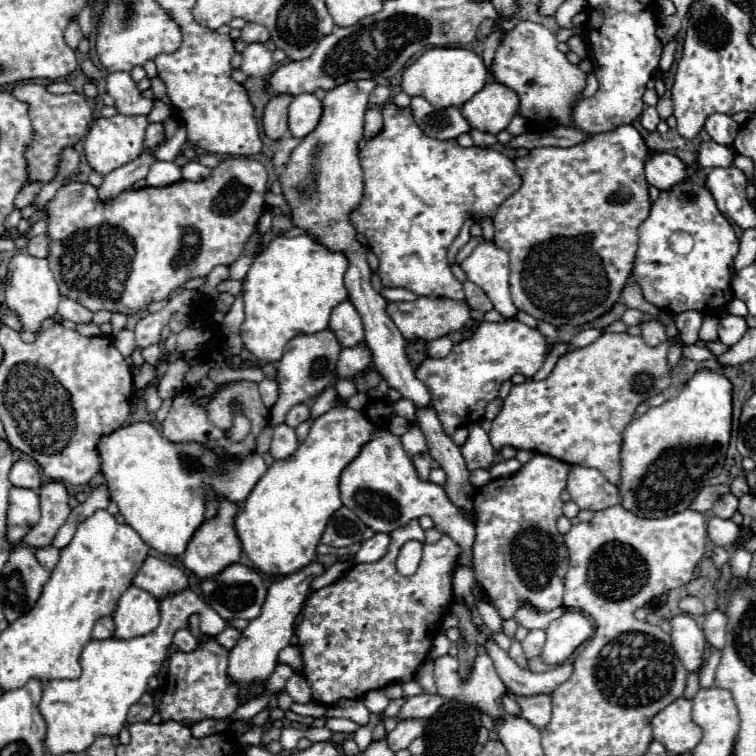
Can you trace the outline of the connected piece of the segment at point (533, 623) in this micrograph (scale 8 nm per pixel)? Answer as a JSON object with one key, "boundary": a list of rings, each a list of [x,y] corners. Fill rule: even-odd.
{"boundary":[[[560,606],[560,608],[552,610],[552,612],[546,612],[546,614],[530,612],[530,610],[522,608],[522,610],[518,610],[518,612],[516,612],[516,622],[518,622],[518,624],[522,624],[522,626],[526,626],[528,630],[532,630],[532,628],[546,628],[552,620],[560,618],[564,612],[566,612],[566,608],[564,608],[564,606]]]}

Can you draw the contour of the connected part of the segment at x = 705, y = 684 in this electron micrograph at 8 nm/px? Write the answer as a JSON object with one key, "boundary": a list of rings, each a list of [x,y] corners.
{"boundary":[[[714,650],[712,656],[708,658],[704,670],[700,672],[700,688],[710,688],[714,686],[714,670],[718,666],[718,660],[720,660],[720,650]]]}

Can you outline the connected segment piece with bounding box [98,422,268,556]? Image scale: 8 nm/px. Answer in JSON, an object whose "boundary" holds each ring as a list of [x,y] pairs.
{"boundary":[[[138,422],[126,424],[114,430],[110,436],[102,436],[100,440],[100,458],[102,458],[102,472],[106,474],[106,484],[110,486],[112,500],[118,504],[120,514],[126,518],[138,536],[154,550],[166,556],[182,556],[186,544],[192,540],[194,532],[206,520],[206,500],[224,498],[234,504],[242,504],[256,482],[264,476],[268,466],[264,468],[264,458],[258,452],[246,454],[244,458],[230,456],[228,452],[216,454],[212,444],[200,442],[170,442],[166,440],[152,424]]]}

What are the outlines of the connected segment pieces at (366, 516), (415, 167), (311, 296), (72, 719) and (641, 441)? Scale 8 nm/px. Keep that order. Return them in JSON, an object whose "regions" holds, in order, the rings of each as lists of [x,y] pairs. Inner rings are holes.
{"regions":[[[[386,430],[374,432],[374,438],[362,448],[354,462],[344,468],[340,478],[340,494],[344,506],[356,512],[356,516],[374,532],[390,534],[392,530],[408,524],[414,518],[420,518],[422,514],[430,516],[442,534],[448,534],[456,544],[460,544],[460,564],[472,566],[472,544],[476,536],[474,516],[458,508],[442,486],[420,480],[412,458],[402,450],[398,436]]],[[[388,104],[382,114],[384,128],[360,150],[366,186],[360,206],[350,214],[350,222],[368,238],[372,252],[378,256],[378,272],[384,286],[406,288],[416,296],[448,296],[452,300],[462,300],[464,290],[450,270],[448,248],[470,214],[474,214],[476,220],[486,216],[492,218],[498,206],[520,188],[520,176],[514,170],[514,162],[490,148],[462,148],[456,140],[428,138],[418,128],[408,108],[398,110],[394,104]]],[[[274,236],[266,248],[256,256],[252,268],[246,274],[244,282],[244,312],[246,320],[242,324],[242,342],[260,362],[278,362],[282,358],[284,346],[298,334],[316,334],[328,328],[330,312],[342,300],[348,298],[348,290],[344,286],[344,272],[348,268],[348,258],[344,252],[332,252],[324,244],[316,242],[316,238],[302,236]]],[[[184,590],[172,598],[160,600],[160,626],[146,636],[136,636],[130,640],[90,640],[82,650],[82,676],[76,680],[50,680],[44,688],[40,700],[40,712],[48,724],[46,750],[52,754],[82,752],[96,736],[118,736],[126,722],[126,714],[134,702],[146,692],[146,684],[156,676],[168,656],[174,632],[188,628],[188,618],[192,614],[200,616],[200,630],[204,634],[216,636],[226,628],[226,620],[220,618],[198,594]]],[[[702,368],[682,386],[678,396],[634,418],[624,430],[622,482],[620,482],[620,494],[624,498],[622,506],[642,518],[662,518],[666,514],[686,510],[696,498],[698,486],[704,486],[710,480],[710,476],[714,478],[722,472],[726,450],[730,444],[730,430],[732,430],[732,384],[724,374]]]]}

